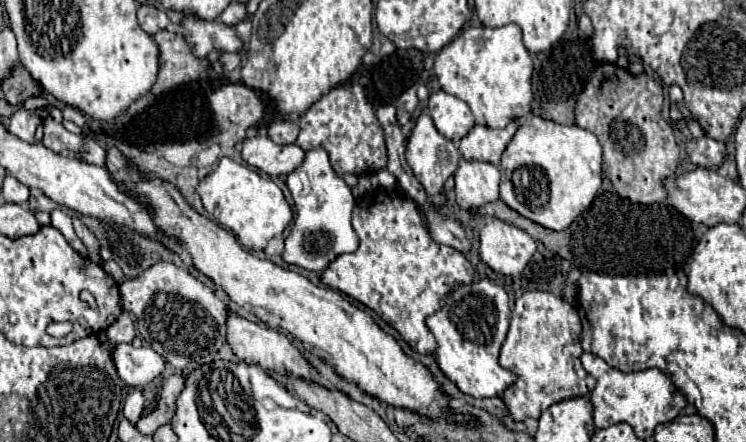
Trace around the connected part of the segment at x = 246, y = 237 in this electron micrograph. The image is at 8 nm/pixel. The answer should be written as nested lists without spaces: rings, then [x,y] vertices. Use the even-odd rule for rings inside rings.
[[[222,157],[214,173],[204,177],[198,185],[198,193],[202,197],[204,209],[216,219],[218,225],[232,231],[236,239],[252,251],[266,249],[272,237],[282,235],[286,225],[292,221],[292,209],[284,199],[282,189],[260,173],[252,171],[246,165],[240,165],[228,157]]]

